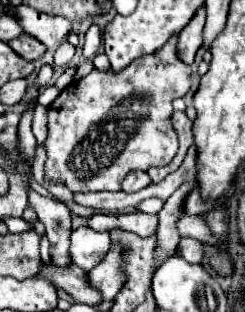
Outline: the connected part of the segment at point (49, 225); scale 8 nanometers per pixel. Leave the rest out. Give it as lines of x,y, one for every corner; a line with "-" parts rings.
30,188
28,206
34,208
38,220
46,228
46,236
50,240
50,256
52,264
64,268
70,264
70,234
72,234
72,218
70,210
48,196
40,196
36,190

